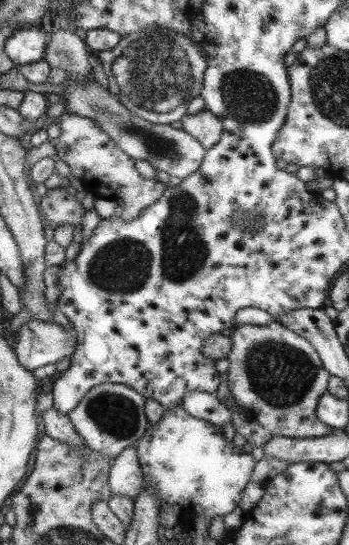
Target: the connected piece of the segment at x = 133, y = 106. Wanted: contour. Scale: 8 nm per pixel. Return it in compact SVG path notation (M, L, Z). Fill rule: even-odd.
M161 27L120 36L112 49L102 50L94 57L102 64L108 92L131 114L161 125L178 122L187 114L187 104L201 90L206 67L195 43L184 34Z

